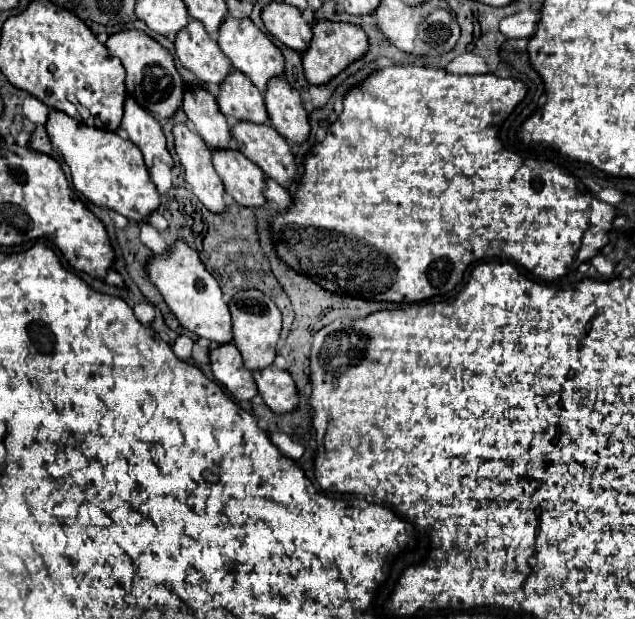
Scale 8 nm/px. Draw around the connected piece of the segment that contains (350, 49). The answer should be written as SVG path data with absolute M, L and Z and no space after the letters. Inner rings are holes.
M327 19L317 21L313 25L313 39L311 39L309 47L303 53L303 69L305 69L307 81L313 83L313 85L327 83L331 77L335 77L339 71L343 71L349 63L353 63L355 59L365 55L367 45L369 45L367 35L357 25L335 23L335 21L327 21Z

